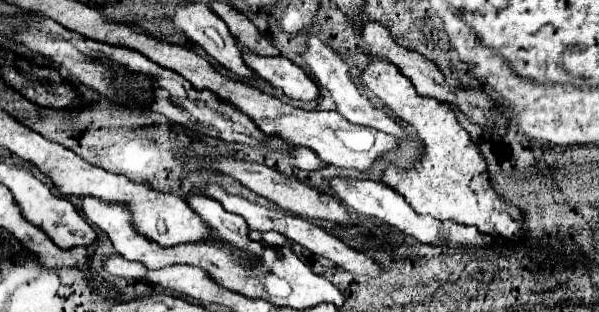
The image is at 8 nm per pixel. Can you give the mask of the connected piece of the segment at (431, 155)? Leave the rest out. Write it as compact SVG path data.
M375 61L361 71L361 85L377 95L383 105L395 113L397 119L411 125L417 139L423 145L421 155L407 169L389 163L381 175L381 181L395 189L417 211L437 219L453 219L465 225L479 227L479 233L519 239L521 237L521 211L499 199L489 185L485 159L479 155L477 145L469 139L469 133L457 123L453 109L437 99L421 97L413 83L401 75L401 71L387 61Z

